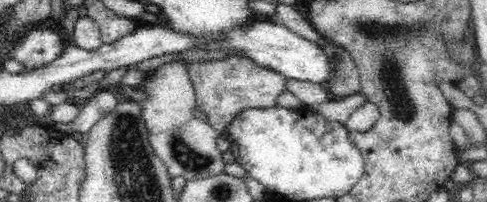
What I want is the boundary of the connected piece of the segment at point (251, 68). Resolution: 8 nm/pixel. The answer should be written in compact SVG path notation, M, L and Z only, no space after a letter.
M232 56L217 58L212 63L188 64L190 81L196 94L198 110L208 118L207 124L223 131L237 114L248 109L271 109L278 103L278 98L287 90L287 78L277 71L259 66L250 58Z

